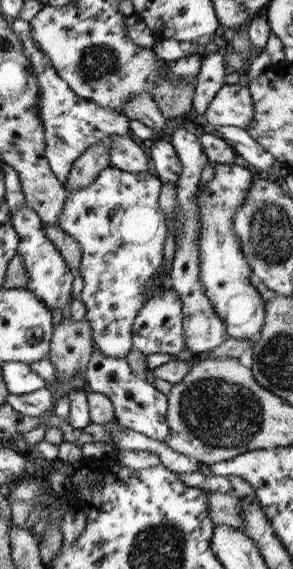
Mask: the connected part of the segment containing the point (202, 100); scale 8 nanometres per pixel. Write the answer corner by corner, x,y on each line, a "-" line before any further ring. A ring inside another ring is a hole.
219,53
203,56
199,72
192,86
192,109
203,115
216,92
224,84
223,76
227,69

